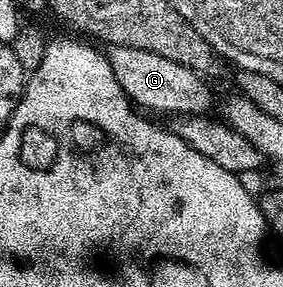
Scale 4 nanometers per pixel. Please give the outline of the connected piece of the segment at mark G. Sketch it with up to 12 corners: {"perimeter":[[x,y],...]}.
{"perimeter":[[107,46],[134,105],[207,114],[210,83],[147,49]]}

